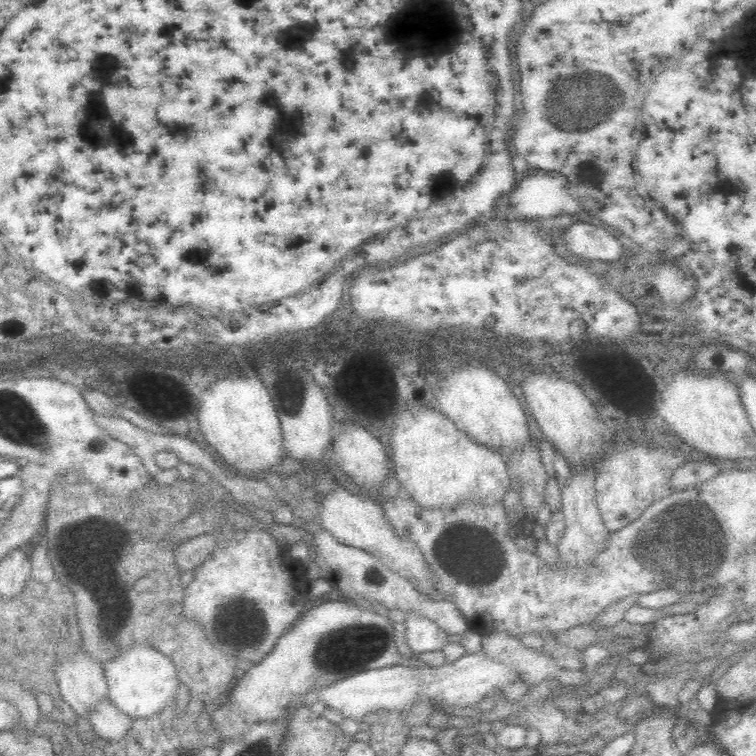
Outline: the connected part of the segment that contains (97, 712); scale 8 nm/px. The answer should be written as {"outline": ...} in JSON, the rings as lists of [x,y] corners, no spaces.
{"outline":[[[106,700],[104,704],[96,706],[90,712],[89,722],[99,738],[120,740],[124,736],[124,732],[130,730],[132,718],[124,716],[124,712],[118,712],[118,708],[114,708],[114,704],[110,700]]]}

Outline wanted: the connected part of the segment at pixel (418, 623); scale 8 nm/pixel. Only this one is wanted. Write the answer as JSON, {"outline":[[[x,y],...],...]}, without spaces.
{"outline":[[[412,612],[406,614],[405,618],[406,638],[402,637],[401,640],[410,646],[414,654],[440,651],[449,642],[448,634],[429,618]]]}

